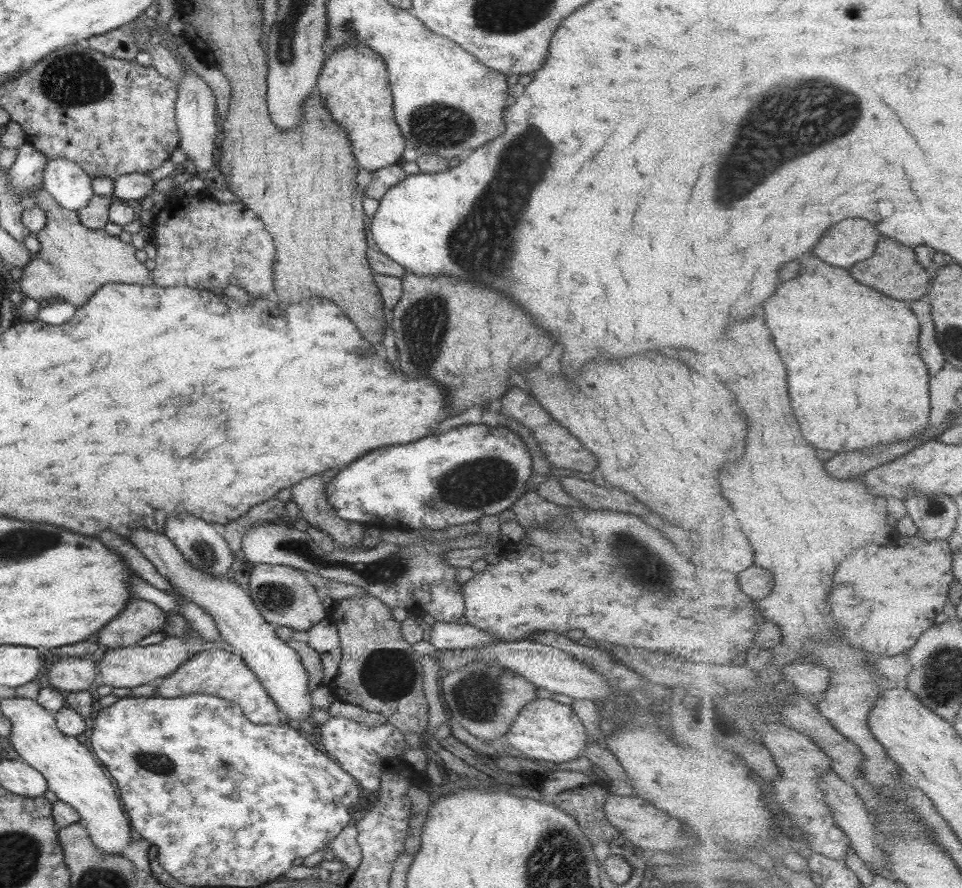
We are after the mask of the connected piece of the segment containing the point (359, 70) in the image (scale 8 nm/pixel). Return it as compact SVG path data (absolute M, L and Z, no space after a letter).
M351 42L327 52L316 86L319 89L318 98L329 116L346 129L350 151L359 169L371 173L401 162L401 152L407 142L397 130L387 69L378 54L360 42Z

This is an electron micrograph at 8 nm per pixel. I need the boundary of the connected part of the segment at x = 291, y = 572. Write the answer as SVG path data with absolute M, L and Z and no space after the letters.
M271 564L252 565L248 578L248 589L247 593L259 614L271 625L286 626L293 631L308 631L314 624L327 617L324 606L321 604L322 596L317 593L316 588L312 584L309 584L308 578L301 571L297 571L289 566Z

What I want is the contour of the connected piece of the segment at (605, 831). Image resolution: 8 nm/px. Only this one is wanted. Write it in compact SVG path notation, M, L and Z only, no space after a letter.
M607 785L601 789L595 786L575 787L557 794L553 805L565 814L570 815L571 818L574 818L574 821L581 828L581 833L584 834L584 837L592 846L595 846L599 842L609 843L619 836L619 833L613 829L613 826L608 824L603 814L602 804L604 803L604 798L609 796L609 794L611 793L608 791Z

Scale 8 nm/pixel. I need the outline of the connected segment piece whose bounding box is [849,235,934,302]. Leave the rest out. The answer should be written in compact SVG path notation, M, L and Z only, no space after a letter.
M885 235L882 236L883 238L880 238L878 242L876 253L849 269L852 277L897 300L911 302L920 300L923 295L928 296L932 289L934 273L920 263L913 247L897 240L891 240Z

